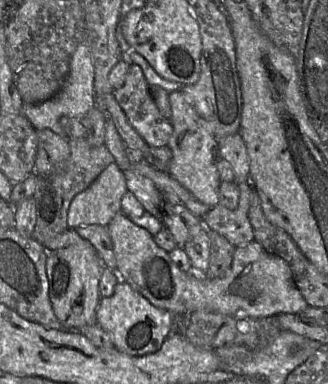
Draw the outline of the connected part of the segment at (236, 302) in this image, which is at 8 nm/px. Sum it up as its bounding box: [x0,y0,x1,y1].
[107,211,309,318]

